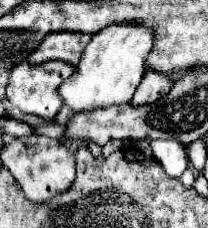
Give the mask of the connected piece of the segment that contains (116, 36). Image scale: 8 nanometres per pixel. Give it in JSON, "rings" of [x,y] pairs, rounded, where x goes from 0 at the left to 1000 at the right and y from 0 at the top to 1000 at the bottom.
{"rings":[[[635,101],[519,110],[481,145],[442,154],[365,311],[337,346],[317,346],[317,364],[298,364],[298,382],[279,382],[279,417],[298,417],[308,461],[327,461],[356,496],[404,496],[615,452],[702,311],[692,259],[731,215],[731,180],[740,162],[721,127]]]}

